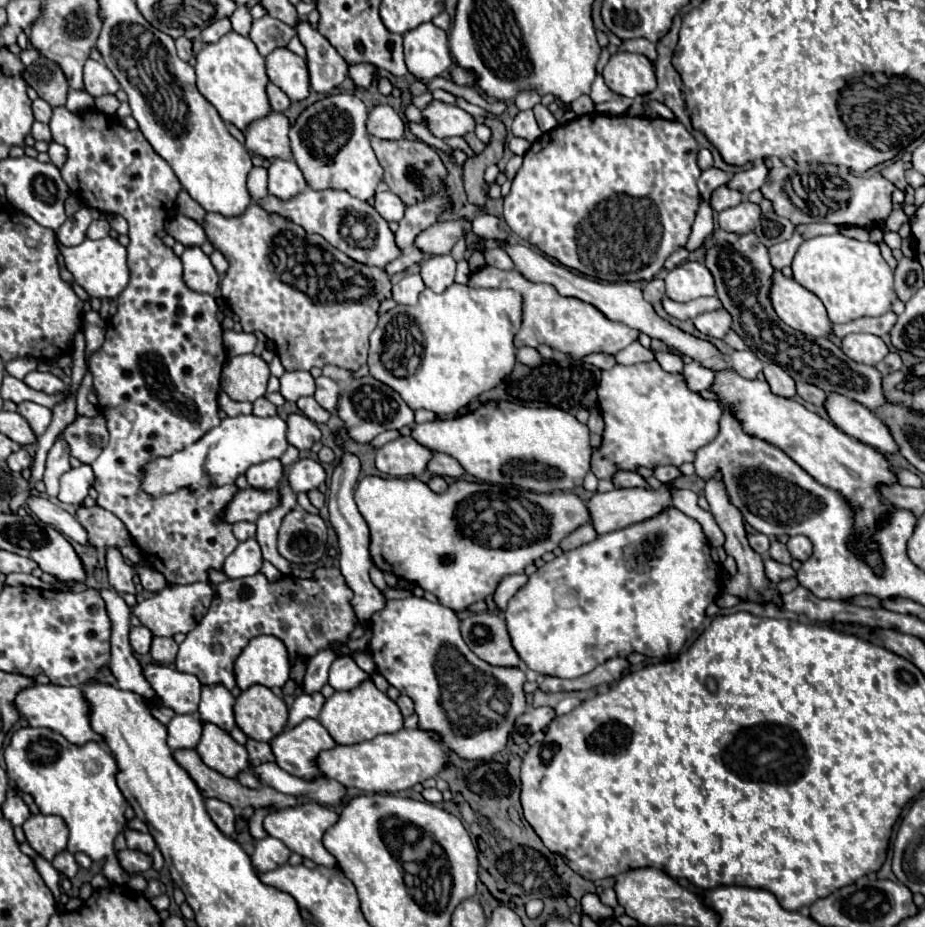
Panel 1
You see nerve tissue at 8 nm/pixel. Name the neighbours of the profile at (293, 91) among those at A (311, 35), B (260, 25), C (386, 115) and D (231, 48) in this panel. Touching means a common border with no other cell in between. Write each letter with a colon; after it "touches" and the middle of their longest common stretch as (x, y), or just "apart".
A: touches (308, 73)
B: touches (274, 49)
C: apart
D: touches (266, 71)

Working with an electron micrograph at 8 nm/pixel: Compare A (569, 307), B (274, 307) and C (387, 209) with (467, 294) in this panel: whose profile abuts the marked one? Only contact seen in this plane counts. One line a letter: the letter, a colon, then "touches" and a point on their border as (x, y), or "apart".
A: touches (521, 306)
B: touches (369, 338)
C: apart

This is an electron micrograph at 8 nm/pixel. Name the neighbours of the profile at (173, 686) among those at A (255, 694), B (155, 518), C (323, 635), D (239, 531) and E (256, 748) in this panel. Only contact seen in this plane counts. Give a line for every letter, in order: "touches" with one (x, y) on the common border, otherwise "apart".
A: apart
B: apart
C: touches (189, 673)
D: apart
E: apart

